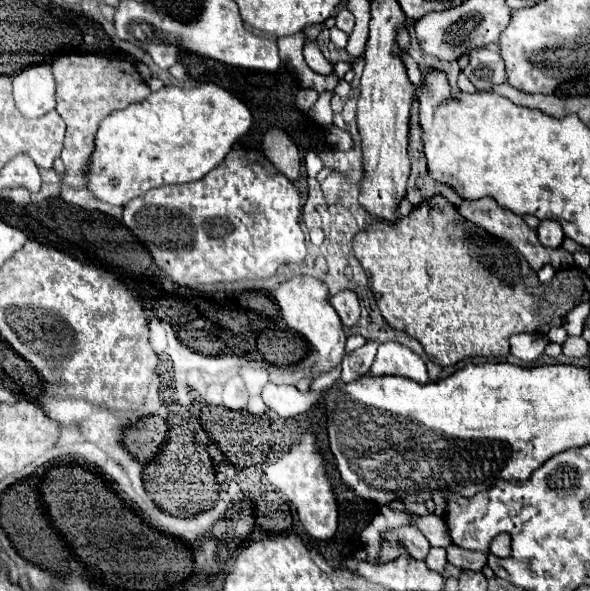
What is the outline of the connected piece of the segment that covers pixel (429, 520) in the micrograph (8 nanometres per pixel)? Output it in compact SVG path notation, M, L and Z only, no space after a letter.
M435 514L411 516L411 524L426 536L433 547L446 549L453 543L444 519Z

